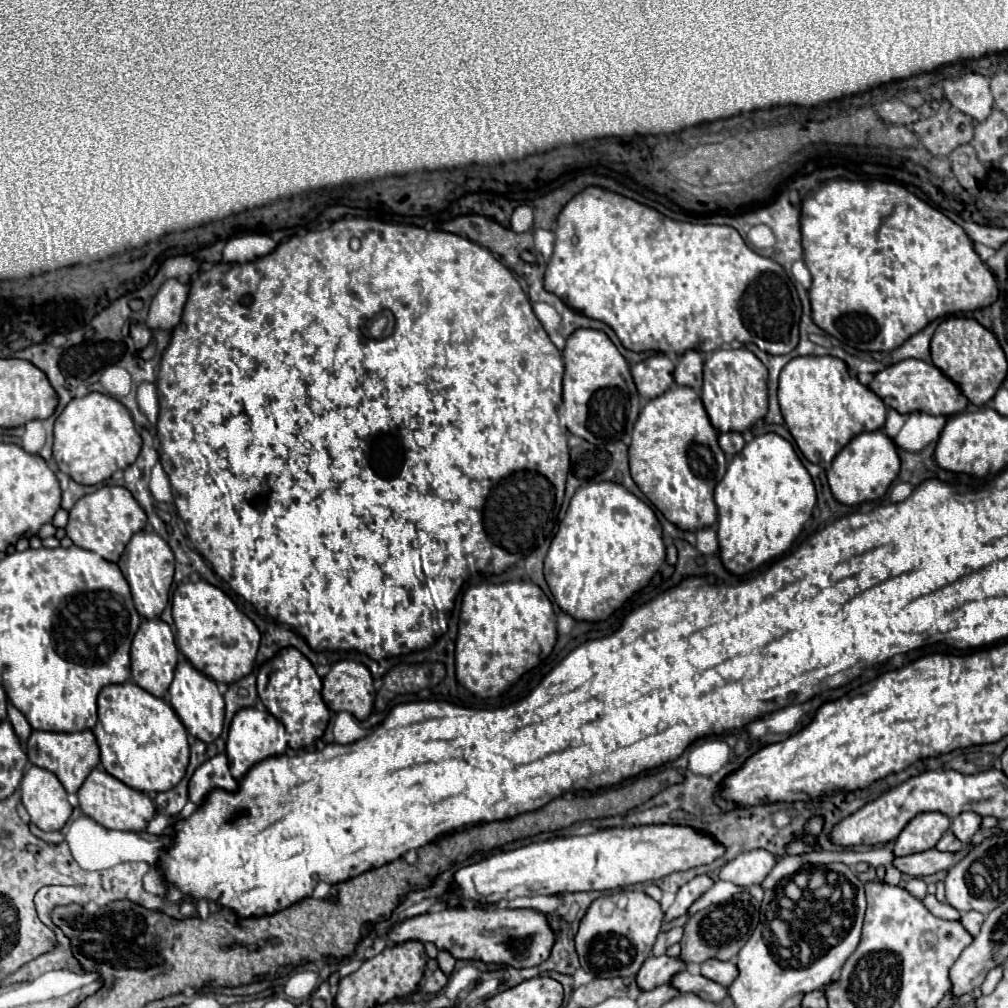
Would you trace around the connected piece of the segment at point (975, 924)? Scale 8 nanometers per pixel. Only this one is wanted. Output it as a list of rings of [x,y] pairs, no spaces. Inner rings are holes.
[[[977,911],[961,913],[961,923],[963,923],[963,927],[965,927],[973,937],[979,933],[983,921],[985,921],[985,915],[981,915],[981,913],[977,913]]]

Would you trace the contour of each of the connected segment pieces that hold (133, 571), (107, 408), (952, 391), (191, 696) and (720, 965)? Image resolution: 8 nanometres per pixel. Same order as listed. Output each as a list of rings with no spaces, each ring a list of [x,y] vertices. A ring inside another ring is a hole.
[[[139,531],[127,543],[117,565],[123,571],[129,587],[131,587],[133,603],[135,603],[135,609],[139,611],[139,615],[145,619],[157,619],[169,601],[169,587],[173,583],[175,557],[173,557],[171,547],[157,533]]]
[[[87,393],[85,397],[77,397],[71,399],[67,403],[67,407],[63,409],[63,413],[57,417],[55,421],[55,441],[53,441],[53,457],[59,465],[59,469],[63,473],[67,473],[73,481],[81,483],[81,485],[95,485],[101,483],[105,479],[109,479],[117,469],[125,469],[129,467],[137,455],[141,451],[141,437],[135,431],[133,419],[127,411],[127,407],[123,407],[115,397],[105,395],[105,393]]]
[[[905,359],[901,363],[889,365],[881,373],[875,375],[873,383],[869,385],[873,393],[877,393],[883,403],[899,413],[913,413],[923,411],[929,415],[953,415],[959,411],[965,411],[969,407],[969,399],[961,395],[959,387],[943,375],[941,369],[937,369],[933,363],[925,363],[921,359]]]
[[[181,659],[175,667],[175,677],[173,677],[173,683],[169,685],[169,691],[167,691],[167,697],[169,697],[169,703],[171,707],[177,711],[179,719],[183,721],[185,729],[205,741],[205,743],[213,743],[219,735],[221,735],[221,729],[223,729],[223,717],[225,717],[225,703],[223,703],[223,695],[219,693],[217,689],[217,683],[203,675],[199,669],[195,669],[189,661]]]
[[[707,959],[705,963],[701,963],[701,975],[729,987],[729,983],[733,983],[733,979],[737,979],[737,965],[733,961],[725,963],[719,959]]]

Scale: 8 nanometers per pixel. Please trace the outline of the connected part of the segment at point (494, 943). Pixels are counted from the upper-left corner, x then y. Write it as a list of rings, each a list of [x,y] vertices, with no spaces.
[[[443,909],[423,913],[397,923],[387,935],[393,943],[411,939],[431,941],[439,949],[447,949],[455,959],[479,959],[485,963],[499,963],[507,967],[535,967],[549,957],[553,947],[553,931],[543,913],[535,909]]]

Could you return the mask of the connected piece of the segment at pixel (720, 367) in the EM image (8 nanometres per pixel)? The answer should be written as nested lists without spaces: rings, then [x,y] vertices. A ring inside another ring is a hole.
[[[745,347],[717,349],[703,363],[703,393],[707,415],[721,433],[745,431],[767,413],[767,367]]]

